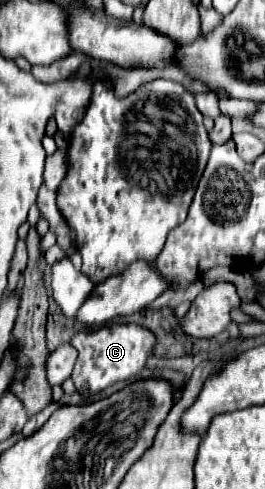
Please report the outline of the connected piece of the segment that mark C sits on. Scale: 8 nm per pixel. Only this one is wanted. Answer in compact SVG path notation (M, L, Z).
M114 323L114 325L104 325L100 329L94 329L94 331L80 331L72 337L70 343L78 349L78 361L74 365L72 381L78 393L88 397L106 389L108 385L114 385L118 381L128 381L130 377L138 375L144 369L146 359L154 349L156 337L140 325Z

